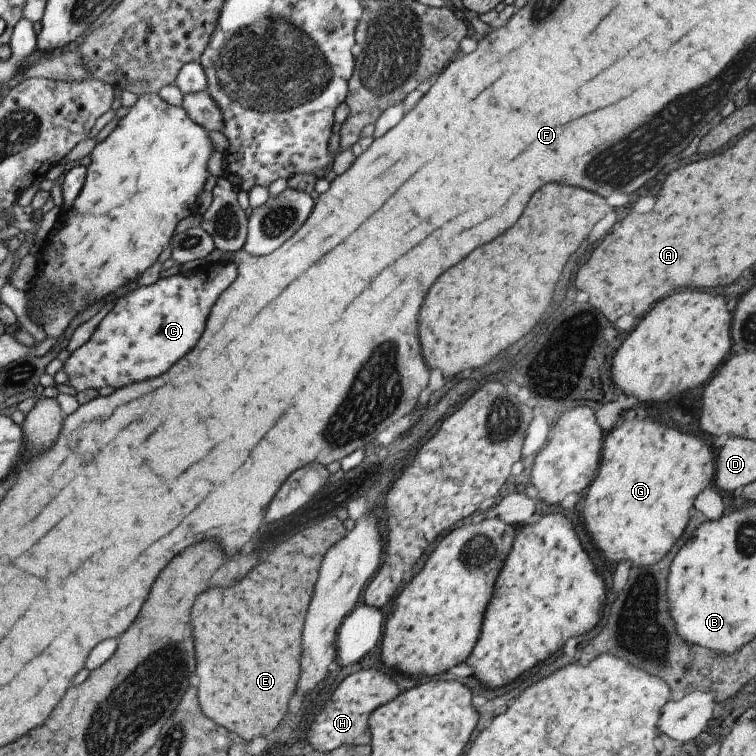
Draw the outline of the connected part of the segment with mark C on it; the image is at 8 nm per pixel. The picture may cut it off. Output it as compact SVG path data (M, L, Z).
M218 259L216 262L201 261L195 275L177 273L157 279L149 286L136 286L131 294L119 298L115 306L97 324L88 340L70 352L68 358L62 362L62 369L66 374L65 384L75 388L77 393L88 389L99 390L103 386L119 388L131 382L155 378L167 368L171 368L199 340L209 308L213 306L217 296L235 280L235 268L236 265L229 259Z

